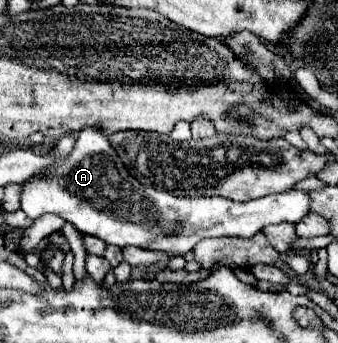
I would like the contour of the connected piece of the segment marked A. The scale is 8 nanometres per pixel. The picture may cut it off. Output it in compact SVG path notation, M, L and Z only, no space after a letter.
M85 127L79 131L75 149L69 159L59 161L51 175L33 179L23 185L21 209L27 217L37 219L43 213L57 213L73 223L81 233L103 239L109 245L135 245L151 251L183 255L205 237L241 237L251 239L271 223L297 223L311 211L307 191L285 191L247 203L235 203L223 197L177 197L167 191L141 185L123 167L107 131Z

